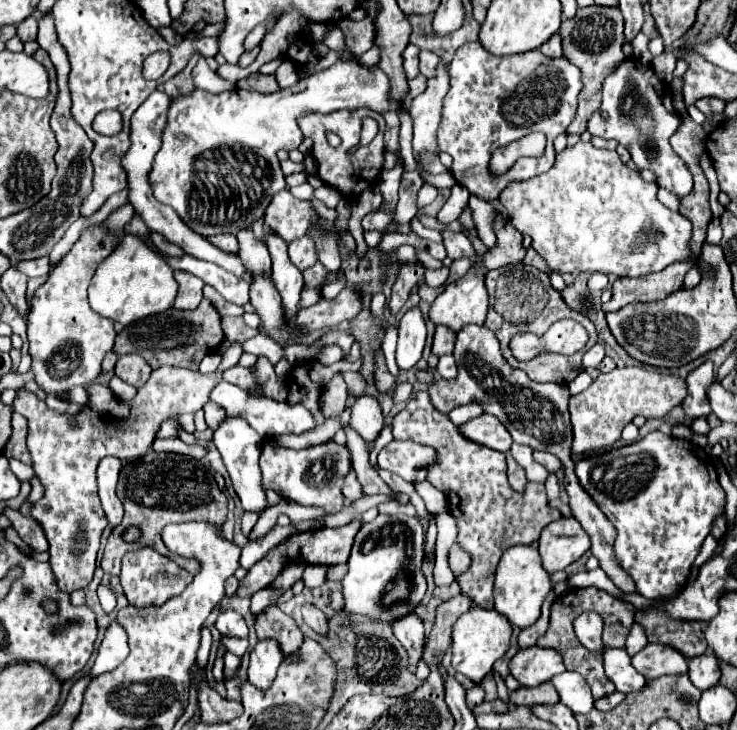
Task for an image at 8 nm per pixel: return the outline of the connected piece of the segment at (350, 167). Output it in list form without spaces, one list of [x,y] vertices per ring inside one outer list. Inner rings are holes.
[[[358,109],[358,111],[334,111],[334,113],[306,113],[298,119],[298,127],[306,137],[314,141],[312,155],[318,163],[318,175],[324,183],[338,187],[338,191],[350,199],[356,199],[366,187],[378,179],[378,173],[382,171],[384,165],[384,131],[386,131],[386,121],[380,113],[374,113],[370,109]],[[372,117],[378,121],[380,129],[378,135],[372,139],[370,145],[362,147],[360,145],[360,129],[362,129],[362,119]],[[326,131],[334,131],[342,137],[342,143],[338,147],[330,147],[326,141]]]

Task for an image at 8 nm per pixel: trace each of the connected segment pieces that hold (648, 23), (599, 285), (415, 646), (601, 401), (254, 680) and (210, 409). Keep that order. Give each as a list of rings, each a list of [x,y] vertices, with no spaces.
[[[649,1],[644,5],[644,14],[646,21],[644,21],[644,24],[642,26],[642,32],[648,37],[648,39],[653,39],[658,35],[658,32],[655,27],[655,21],[652,15],[650,14],[650,4]]]
[[[594,273],[588,279],[588,288],[590,291],[603,290],[608,285],[608,277],[603,273]]]
[[[410,613],[410,617],[402,617],[402,621],[392,625],[392,631],[396,639],[406,647],[410,655],[410,669],[416,669],[416,663],[422,657],[422,645],[426,641],[424,637],[424,623],[416,613]]]
[[[622,367],[622,369],[614,369],[612,373],[600,373],[600,377],[592,383],[592,387],[570,397],[570,415],[572,415],[572,431],[574,431],[572,455],[586,457],[596,451],[602,451],[602,453],[610,451],[614,447],[614,443],[620,439],[624,425],[632,423],[632,419],[636,415],[646,415],[646,419],[664,417],[672,407],[682,403],[684,397],[686,397],[686,383],[674,375],[656,373],[656,371],[650,371],[644,367]]]
[[[258,641],[256,649],[250,655],[250,667],[248,667],[248,681],[266,691],[278,671],[278,665],[282,663],[282,651],[278,649],[276,641]]]
[[[208,401],[204,405],[204,411],[206,411],[206,423],[210,429],[216,429],[218,423],[222,423],[222,419],[226,417],[226,411],[220,405],[214,405],[214,401]]]

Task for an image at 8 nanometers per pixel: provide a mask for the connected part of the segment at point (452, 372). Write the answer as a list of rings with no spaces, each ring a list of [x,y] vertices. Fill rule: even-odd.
[[[444,355],[444,357],[438,361],[436,371],[438,371],[444,379],[454,379],[454,377],[456,377],[456,363],[454,363],[454,357],[452,357],[452,355]]]

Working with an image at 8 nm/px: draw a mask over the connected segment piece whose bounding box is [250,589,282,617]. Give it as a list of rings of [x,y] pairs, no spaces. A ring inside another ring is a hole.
[[[262,589],[258,593],[252,595],[252,603],[250,603],[250,613],[256,617],[256,613],[260,613],[262,607],[266,607],[272,599],[278,599],[282,595],[282,591],[274,591],[274,589]]]

